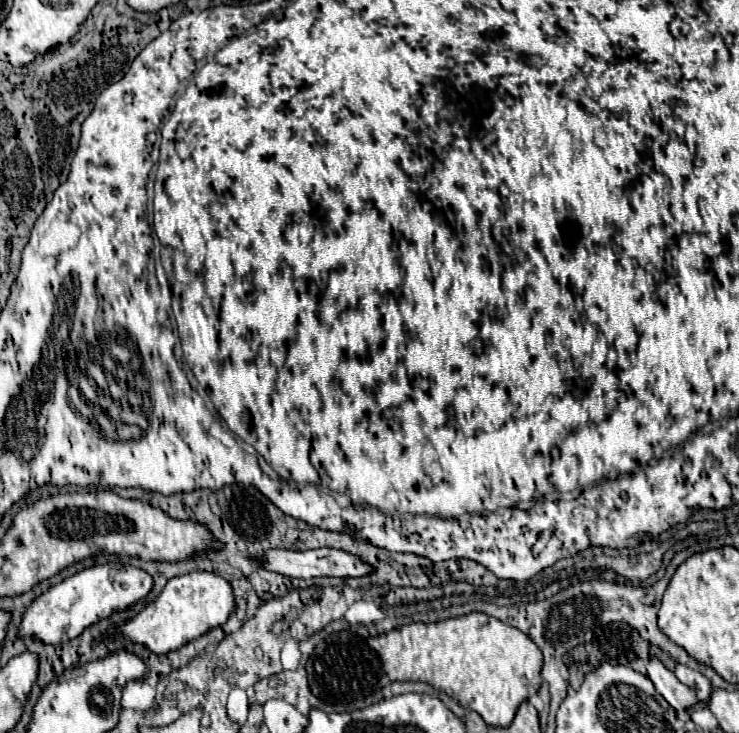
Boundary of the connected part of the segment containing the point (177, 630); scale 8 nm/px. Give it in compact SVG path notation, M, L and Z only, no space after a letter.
M193 571L189 575L179 575L169 579L161 595L153 603L149 603L141 613L137 613L129 621L117 627L109 627L103 633L103 639L119 635L131 643L143 645L151 653L165 655L201 637L209 629L223 625L233 613L233 607L235 607L233 587L221 575L213 571Z

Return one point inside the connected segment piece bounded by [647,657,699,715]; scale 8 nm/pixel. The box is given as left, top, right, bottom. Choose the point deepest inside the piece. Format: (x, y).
(682, 698)

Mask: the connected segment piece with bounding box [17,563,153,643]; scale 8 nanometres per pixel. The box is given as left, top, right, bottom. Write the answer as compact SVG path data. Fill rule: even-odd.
M105 563L83 569L65 581L49 587L45 593L35 597L27 611L23 613L17 637L35 637L43 643L63 643L65 639L75 639L83 633L85 627L97 623L99 619L109 617L113 611L127 609L143 599L153 587L151 575L139 567L123 563Z

